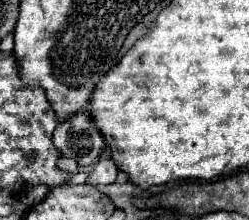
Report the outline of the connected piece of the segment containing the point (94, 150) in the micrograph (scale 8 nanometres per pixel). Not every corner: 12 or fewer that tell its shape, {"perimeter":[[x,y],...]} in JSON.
{"perimeter":[[87,113],[59,123],[53,145],[79,167],[95,163],[105,141]]}

